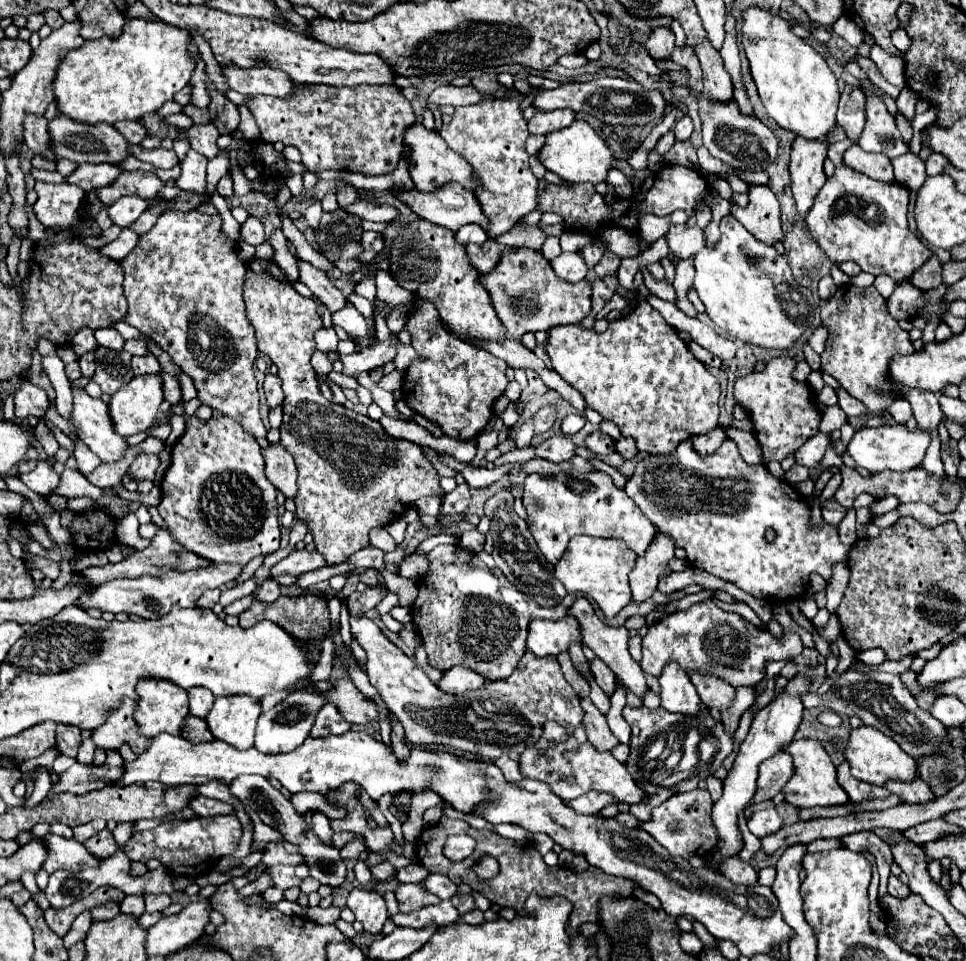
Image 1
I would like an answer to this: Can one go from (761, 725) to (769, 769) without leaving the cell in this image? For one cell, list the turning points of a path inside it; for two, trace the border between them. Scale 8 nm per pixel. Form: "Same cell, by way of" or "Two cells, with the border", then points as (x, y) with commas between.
Two cells, with the border (753, 802), (754, 792), (756, 791), (757, 773), (760, 764), (764, 762), (764, 760), (767, 760), (768, 758), (775, 756), (778, 752), (781, 751)

